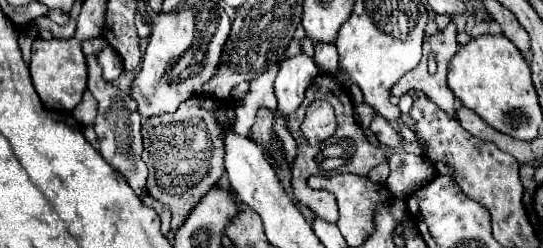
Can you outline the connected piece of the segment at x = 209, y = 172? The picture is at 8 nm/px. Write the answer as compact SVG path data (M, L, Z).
M193 96L179 104L177 112L153 116L143 124L143 160L149 168L149 194L171 208L171 230L175 232L187 220L199 200L215 186L225 172L221 124L213 120L213 110L203 108L203 98Z

